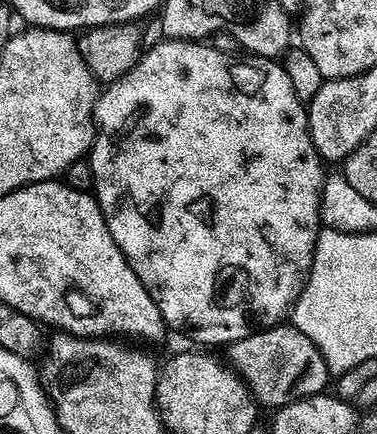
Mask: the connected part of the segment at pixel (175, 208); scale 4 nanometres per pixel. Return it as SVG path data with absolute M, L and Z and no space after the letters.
M163 38L161 42L155 47L147 46L138 56L137 65L99 94L98 104L94 107L96 134L88 156L94 178L92 194L104 213L112 241L116 241L120 253L124 253L132 273L140 277L144 289L148 289L152 301L156 301L156 309L160 309L163 324L167 328L175 327L183 331L188 338L195 339L198 345L229 345L257 331L277 327L285 320L282 319L285 315L287 318L291 314L310 275L314 246L322 222L320 197L324 162L309 136L307 104L301 103L296 97L296 89L292 89L292 81L288 81L288 73L281 62L261 57L241 59L218 47L209 47L206 41Z

